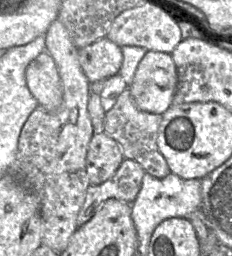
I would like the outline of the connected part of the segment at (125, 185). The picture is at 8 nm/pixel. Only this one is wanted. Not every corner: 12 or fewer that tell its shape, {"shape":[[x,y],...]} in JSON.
{"shape":[[124,159],[107,181],[89,185],[77,216],[85,224],[107,199],[132,204],[145,173]]}

